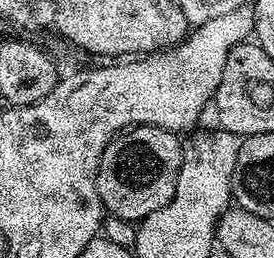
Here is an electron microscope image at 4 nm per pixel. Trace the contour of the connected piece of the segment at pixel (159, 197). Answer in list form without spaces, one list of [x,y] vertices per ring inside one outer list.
[[[136,126],[114,138],[104,148],[100,168],[98,169],[98,191],[103,211],[122,222],[137,224],[143,218],[152,216],[156,208],[164,208],[172,200],[176,192],[176,180],[182,163],[182,142],[173,130],[165,130],[159,126]]]

